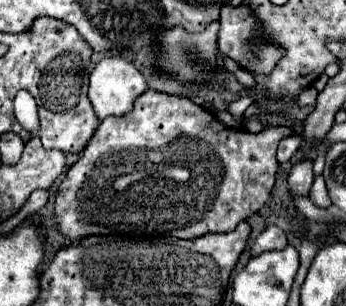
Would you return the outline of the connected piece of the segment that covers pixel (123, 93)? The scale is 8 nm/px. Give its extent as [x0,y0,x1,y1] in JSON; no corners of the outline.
[90,56,146,120]

